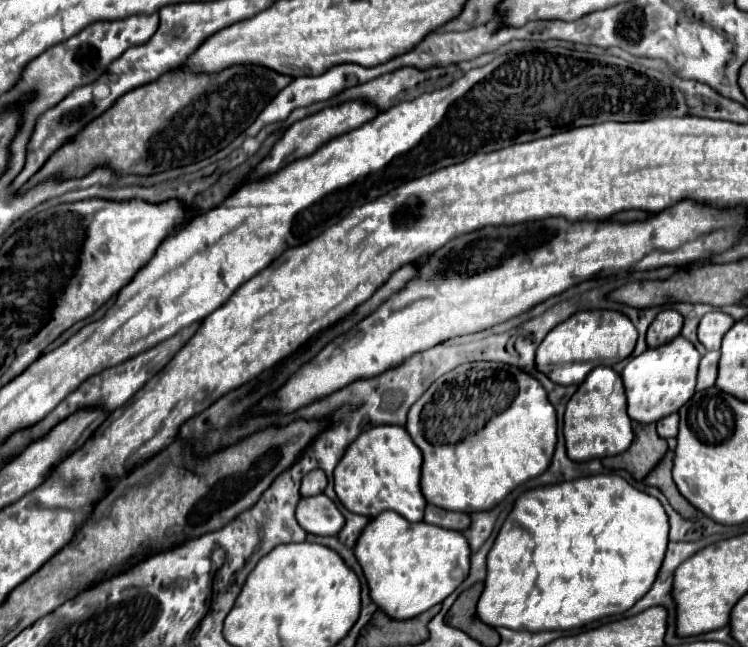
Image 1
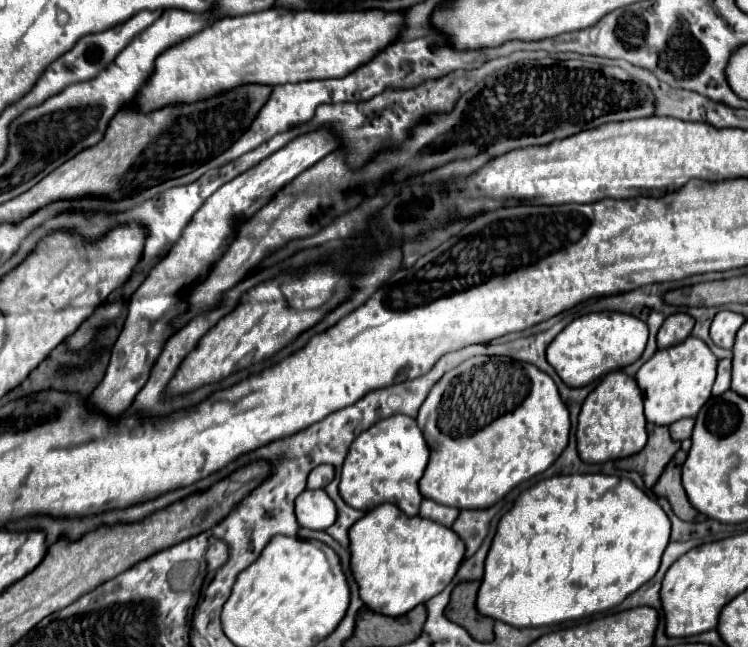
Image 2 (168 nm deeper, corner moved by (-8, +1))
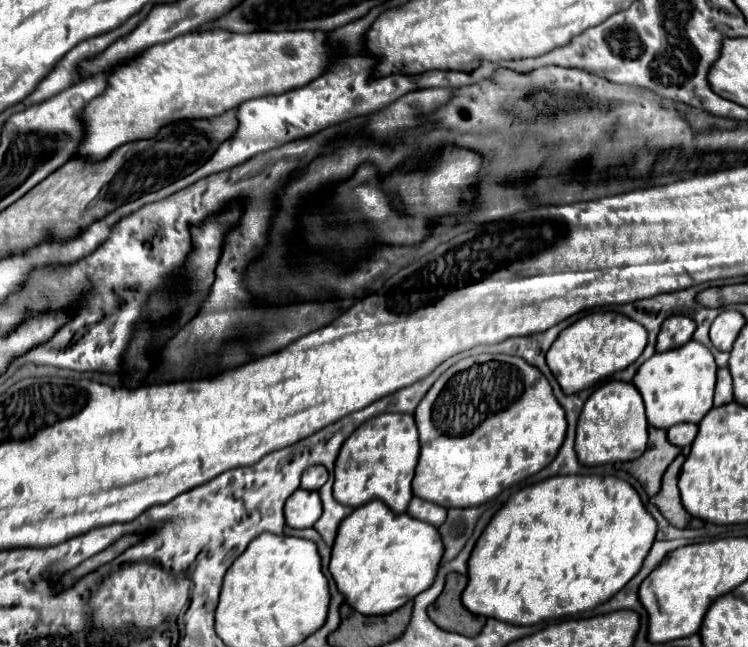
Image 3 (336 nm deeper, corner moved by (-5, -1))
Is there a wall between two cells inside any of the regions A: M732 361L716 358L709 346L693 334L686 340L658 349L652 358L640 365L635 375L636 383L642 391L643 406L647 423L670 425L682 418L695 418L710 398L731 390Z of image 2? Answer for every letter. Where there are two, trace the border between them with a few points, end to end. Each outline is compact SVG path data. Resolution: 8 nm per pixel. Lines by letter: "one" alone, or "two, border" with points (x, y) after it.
A: two, border (719, 360), (711, 390), (713, 394)

